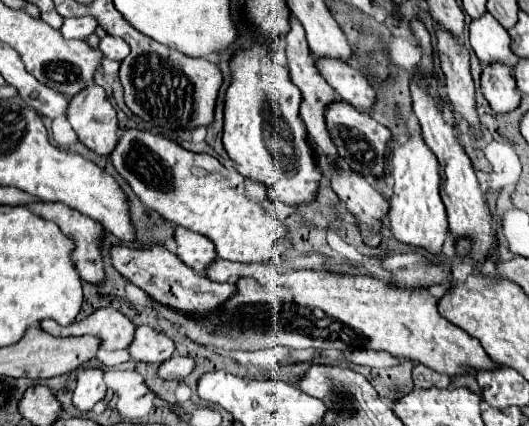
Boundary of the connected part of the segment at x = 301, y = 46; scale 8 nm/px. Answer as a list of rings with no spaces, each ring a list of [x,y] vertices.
[[[290,17],[290,33],[286,35],[286,47],[284,47],[284,55],[288,59],[288,69],[290,69],[290,77],[294,81],[294,85],[302,91],[302,105],[300,105],[300,117],[306,123],[306,129],[310,133],[310,137],[314,139],[314,143],[320,147],[322,153],[326,153],[332,161],[338,157],[336,155],[336,147],[332,145],[332,139],[326,131],[326,123],[324,123],[324,109],[328,103],[332,103],[336,99],[334,89],[324,81],[324,77],[318,73],[318,69],[314,67],[314,59],[312,53],[308,49],[306,37],[304,37],[304,27]]]

